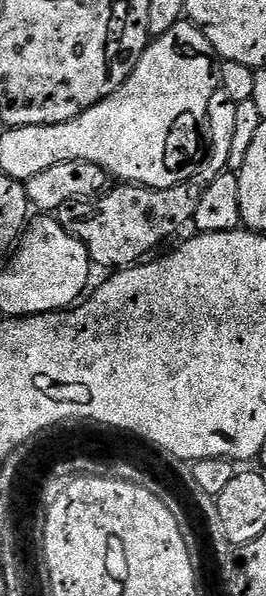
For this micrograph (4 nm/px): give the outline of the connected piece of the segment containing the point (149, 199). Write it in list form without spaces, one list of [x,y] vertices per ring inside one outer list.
[[[215,91],[213,98],[209,100],[209,113],[205,124],[211,159],[204,158],[197,173],[193,173],[193,177],[189,177],[184,183],[178,183],[169,189],[115,185],[119,187],[112,186],[98,199],[75,199],[71,203],[60,205],[57,212],[59,224],[65,229],[65,233],[77,237],[77,241],[85,245],[96,268],[122,269],[146,260],[155,253],[150,251],[157,250],[166,239],[173,238],[186,223],[188,226],[194,220],[197,204],[200,203],[205,189],[209,189],[215,176],[226,168],[235,132],[236,114],[237,103],[224,91]]]

